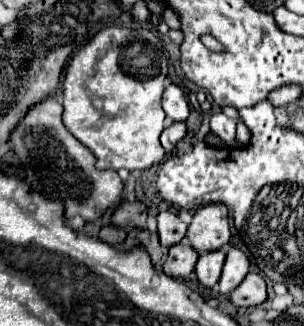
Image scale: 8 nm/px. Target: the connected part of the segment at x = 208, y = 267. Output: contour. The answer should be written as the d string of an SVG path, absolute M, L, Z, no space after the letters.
M214 250L214 252L202 254L198 258L198 264L196 264L196 276L198 276L200 284L212 288L220 280L224 260L226 260L226 254L222 250Z

